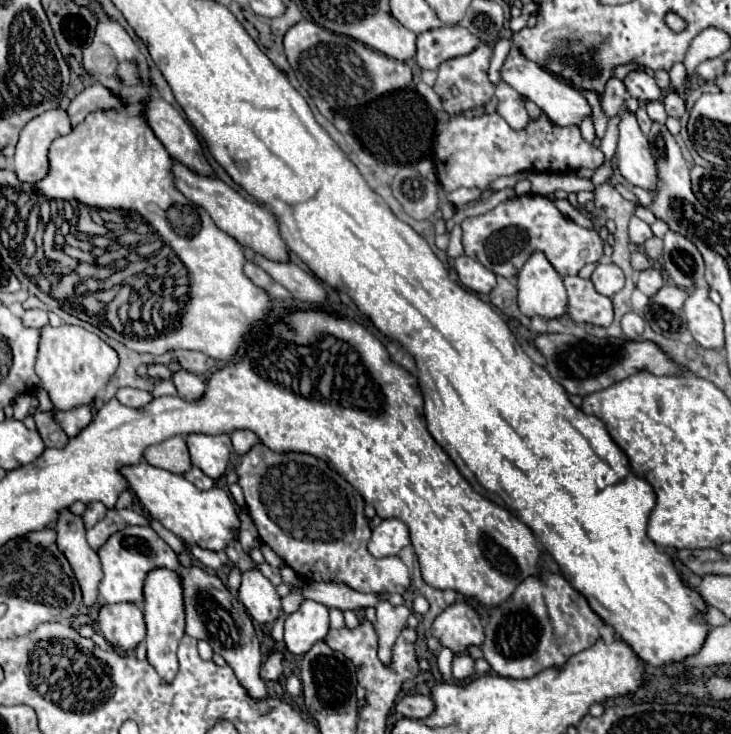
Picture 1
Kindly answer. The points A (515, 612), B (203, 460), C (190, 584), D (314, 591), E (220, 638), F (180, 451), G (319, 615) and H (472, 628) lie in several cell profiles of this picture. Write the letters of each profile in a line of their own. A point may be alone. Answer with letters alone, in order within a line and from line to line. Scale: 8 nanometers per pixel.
A
B
C E
D
F
G
H

